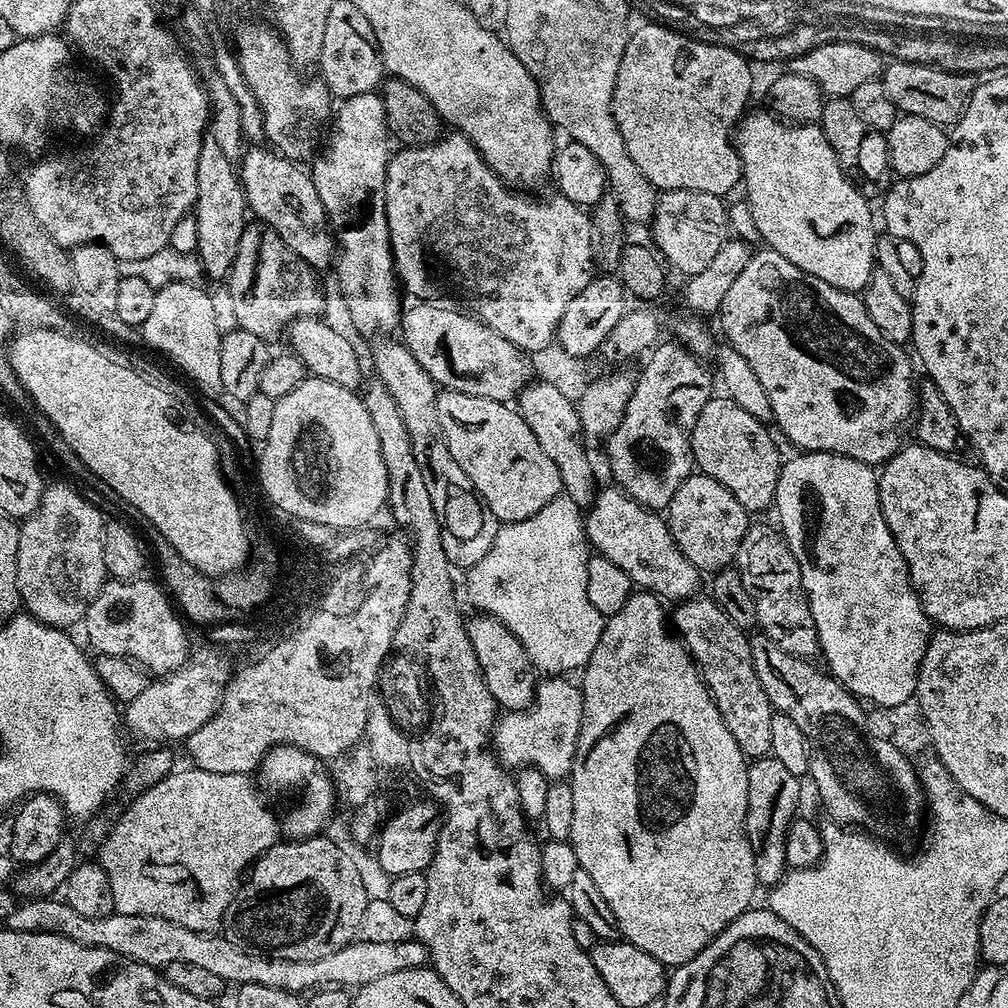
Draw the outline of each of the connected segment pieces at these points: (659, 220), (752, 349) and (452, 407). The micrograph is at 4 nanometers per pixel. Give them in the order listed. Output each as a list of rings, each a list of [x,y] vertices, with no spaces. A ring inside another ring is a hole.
[[[698,190],[661,191],[657,195],[656,209],[650,221],[651,243],[669,269],[677,268],[684,278],[697,276],[706,270],[710,258],[718,254],[718,246],[722,246],[730,232],[728,208],[724,203],[721,197],[702,194]]]
[[[765,247],[763,251],[753,251],[750,262],[746,262],[746,270],[742,270],[742,274],[738,274],[738,278],[734,278],[734,283],[730,285],[730,290],[722,302],[718,319],[720,319],[720,328],[724,331],[724,340],[738,354],[742,354],[743,358],[746,358],[750,369],[754,370],[755,377],[762,382],[762,387],[766,390],[770,402],[771,419],[780,427],[779,435],[781,437],[784,435],[790,443],[797,444],[797,449],[806,452],[837,452],[863,464],[883,465],[884,461],[889,460],[895,452],[900,451],[905,443],[904,435],[907,432],[909,435],[910,425],[913,423],[914,413],[918,408],[918,392],[914,384],[912,388],[913,357],[909,353],[908,357],[901,345],[887,340],[882,334],[882,330],[878,330],[878,326],[874,326],[874,322],[870,322],[870,314],[866,314],[864,301],[857,293],[838,290],[834,286],[830,286],[830,282],[822,282],[822,278],[814,278],[810,274],[798,270],[798,266],[794,266],[794,262],[786,262],[786,258],[782,258],[782,254],[778,254],[770,247]]]
[[[441,391],[436,398],[438,422],[442,422],[442,434],[450,454],[458,461],[458,466],[466,472],[476,493],[491,510],[499,523],[522,522],[534,514],[545,511],[548,503],[562,492],[562,478],[554,459],[542,450],[538,439],[531,433],[530,427],[520,416],[515,407],[502,401],[491,401],[490,398],[474,397],[470,394]]]

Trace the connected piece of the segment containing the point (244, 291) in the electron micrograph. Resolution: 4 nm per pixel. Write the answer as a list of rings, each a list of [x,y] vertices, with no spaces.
[[[259,222],[245,223],[242,242],[238,246],[236,265],[232,267],[227,277],[228,292],[232,295],[232,316],[235,323],[250,334],[262,338],[266,342],[273,342],[285,335],[286,329],[296,320],[311,320],[320,318],[324,313],[324,292],[316,281],[317,273],[268,224]]]

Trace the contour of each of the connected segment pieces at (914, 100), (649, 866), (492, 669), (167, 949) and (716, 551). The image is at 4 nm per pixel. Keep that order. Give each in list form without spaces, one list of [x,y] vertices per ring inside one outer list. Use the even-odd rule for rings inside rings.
[[[901,60],[885,63],[882,79],[886,94],[890,94],[890,100],[903,115],[926,118],[941,126],[951,126],[959,120],[977,85],[977,81],[968,74],[944,72],[940,68],[931,68],[928,64],[911,64]]]
[[[643,590],[633,591],[626,606],[622,606],[618,614],[605,619],[602,638],[598,638],[598,646],[594,646],[590,662],[582,669],[584,676],[582,726],[570,773],[574,794],[574,826],[570,830],[568,840],[578,858],[580,868],[586,870],[590,878],[594,878],[594,886],[598,886],[602,898],[606,898],[620,927],[621,937],[629,944],[638,946],[638,950],[646,950],[646,954],[658,958],[658,962],[662,962],[665,966],[679,966],[690,962],[690,958],[697,956],[711,940],[718,938],[718,934],[722,934],[722,930],[726,930],[730,922],[734,922],[753,907],[752,895],[758,891],[758,885],[754,870],[756,855],[752,853],[744,829],[749,761],[738,746],[738,742],[734,742],[734,734],[726,730],[726,722],[722,722],[722,714],[710,690],[704,684],[704,677],[701,676],[699,668],[693,664],[688,649],[674,635],[666,612],[664,616],[663,606],[665,607],[661,597]]]
[[[476,614],[473,620],[471,617],[467,621],[467,626],[468,637],[474,646],[478,666],[482,670],[482,678],[486,686],[490,686],[490,694],[494,694],[497,705],[504,712],[520,712],[524,708],[529,708],[536,698],[538,676],[519,638],[492,616]]]
[[[37,896],[17,903],[14,914],[6,921],[6,927],[22,934],[58,934],[70,938],[82,946],[94,946],[110,950],[119,956],[142,962],[146,966],[162,970],[170,962],[190,962],[210,974],[218,974],[229,985],[261,984],[274,986],[274,990],[286,990],[297,994],[308,994],[313,990],[323,990],[329,986],[339,986],[345,990],[359,990],[370,982],[389,974],[398,974],[398,970],[414,970],[429,963],[426,946],[418,939],[406,942],[366,942],[359,938],[351,944],[326,954],[326,958],[313,960],[271,959],[257,956],[255,952],[245,952],[234,946],[223,934],[189,930],[187,926],[178,926],[170,918],[143,916],[142,914],[122,914],[114,911],[108,916],[83,916],[74,910],[74,906],[64,903],[60,898]]]
[[[703,474],[690,475],[686,482],[682,482],[682,486],[678,486],[678,494],[674,494],[668,503],[666,519],[678,550],[682,550],[682,554],[686,554],[686,558],[690,558],[695,568],[704,574],[715,574],[735,561],[738,546],[750,527],[750,513],[742,506],[742,502],[738,502],[738,498],[734,498],[734,494],[730,494],[722,482]]]

